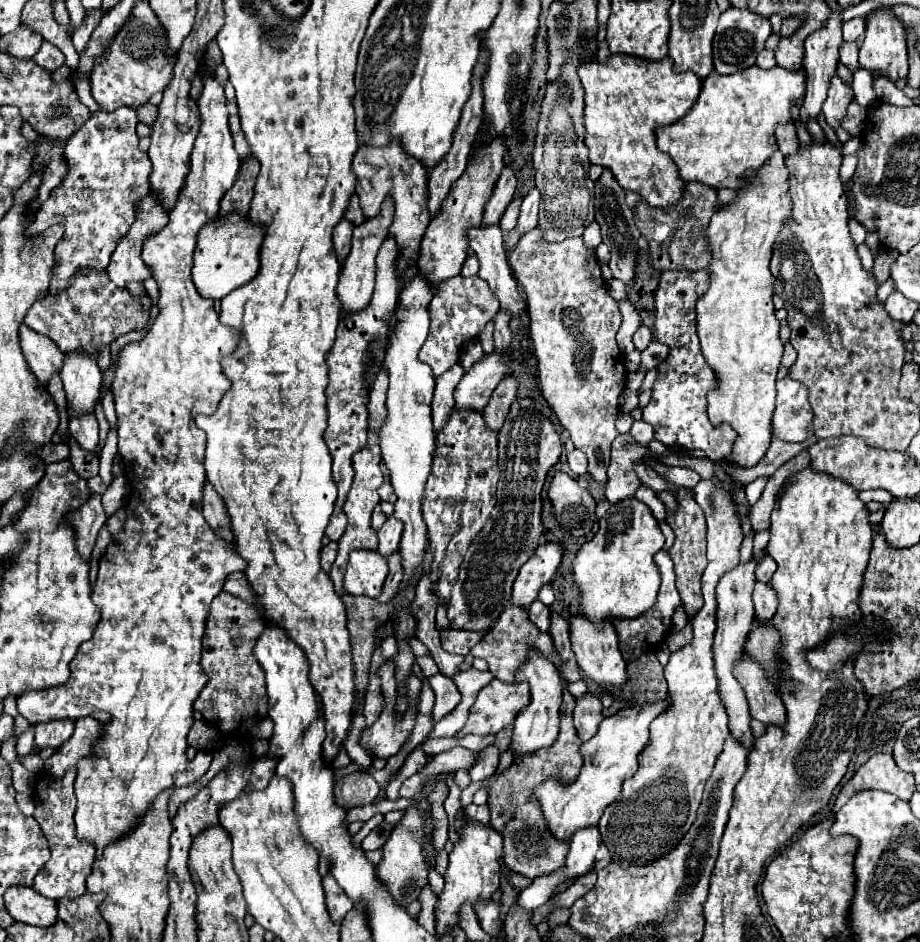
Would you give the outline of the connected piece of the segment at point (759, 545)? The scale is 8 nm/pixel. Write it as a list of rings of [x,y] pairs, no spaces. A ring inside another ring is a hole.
[[[757,532],[755,538],[753,538],[753,560],[759,560],[763,556],[763,550],[769,542],[769,532]]]

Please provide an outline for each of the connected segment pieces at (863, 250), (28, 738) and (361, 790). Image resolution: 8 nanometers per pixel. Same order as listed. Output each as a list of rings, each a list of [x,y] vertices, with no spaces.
[[[865,242],[857,246],[857,254],[859,254],[859,258],[861,258],[863,268],[865,268],[865,270],[873,270],[873,254],[871,254],[871,250],[869,250],[869,246],[867,246]]]
[[[32,725],[29,730],[21,734],[17,740],[16,751],[18,755],[18,761],[21,762],[21,758],[30,754],[33,750],[32,740],[34,739],[35,726]]]
[[[343,778],[341,784],[343,784],[343,790],[335,788],[335,800],[347,810],[355,806],[371,804],[379,792],[379,786],[373,778]]]

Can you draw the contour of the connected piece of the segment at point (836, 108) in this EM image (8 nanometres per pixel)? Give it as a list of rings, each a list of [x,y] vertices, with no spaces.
[[[837,76],[831,80],[831,88],[829,88],[829,96],[823,102],[823,114],[827,124],[835,130],[837,126],[841,126],[841,120],[845,118],[847,106],[853,102],[853,90],[839,80]]]

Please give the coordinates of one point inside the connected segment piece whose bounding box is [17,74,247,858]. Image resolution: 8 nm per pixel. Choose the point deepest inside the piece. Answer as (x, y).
(156, 580)

